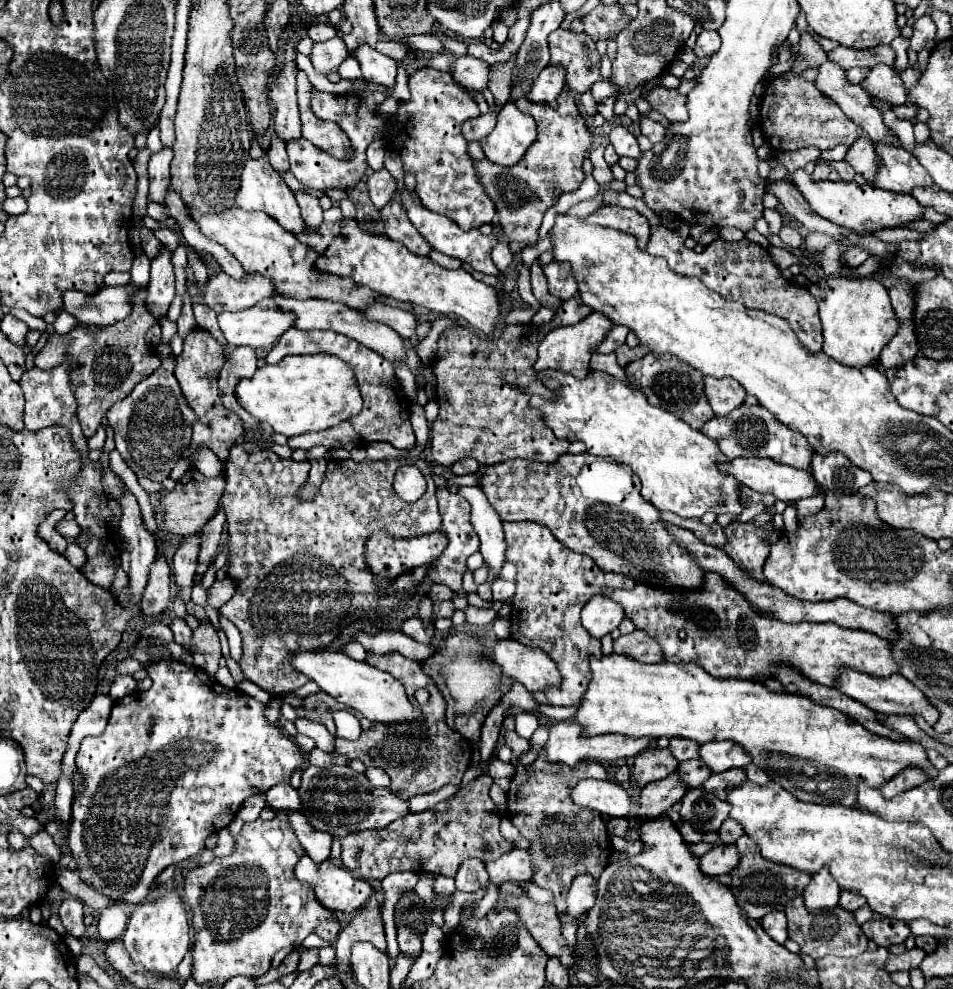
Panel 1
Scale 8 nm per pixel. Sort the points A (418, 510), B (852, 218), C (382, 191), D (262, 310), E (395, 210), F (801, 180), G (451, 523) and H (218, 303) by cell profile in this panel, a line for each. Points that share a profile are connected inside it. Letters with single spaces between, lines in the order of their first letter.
A
B F
C
D
E
G
H

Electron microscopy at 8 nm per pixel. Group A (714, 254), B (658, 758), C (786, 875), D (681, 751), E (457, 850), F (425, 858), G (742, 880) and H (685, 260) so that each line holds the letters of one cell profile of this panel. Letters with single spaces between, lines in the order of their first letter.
A H
B
C G
D
E F

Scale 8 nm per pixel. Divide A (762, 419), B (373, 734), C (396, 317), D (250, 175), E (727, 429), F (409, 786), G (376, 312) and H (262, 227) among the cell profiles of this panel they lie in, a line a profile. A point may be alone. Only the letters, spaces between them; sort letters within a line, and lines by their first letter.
A E
B F
C G
D
H

